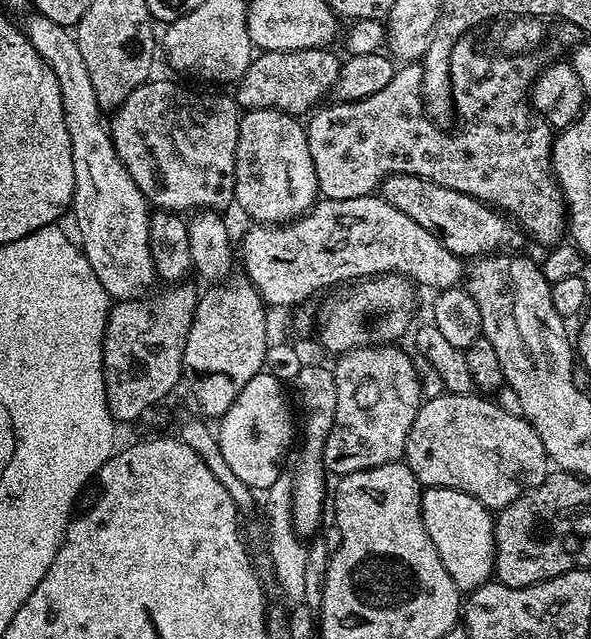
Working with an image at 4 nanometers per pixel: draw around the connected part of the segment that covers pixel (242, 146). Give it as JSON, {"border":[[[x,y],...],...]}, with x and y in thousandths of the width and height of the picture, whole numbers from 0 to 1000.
{"border":[[[431,169],[421,174],[416,174],[413,180],[408,182],[408,208],[404,210],[404,216],[401,218],[401,271],[398,272],[398,279],[394,280],[394,305],[398,308],[399,324],[408,324],[411,330],[416,332],[418,336],[423,338],[423,346],[433,347],[435,351],[487,351],[494,346],[504,344],[508,338],[514,338],[518,332],[523,330],[525,326],[530,324],[531,319],[536,318],[540,311],[540,296],[536,291],[536,274],[533,272],[533,254],[526,254],[526,235],[523,233],[523,210],[518,200],[518,196],[511,192],[504,183],[491,182],[487,175],[474,175],[470,169]]]}

